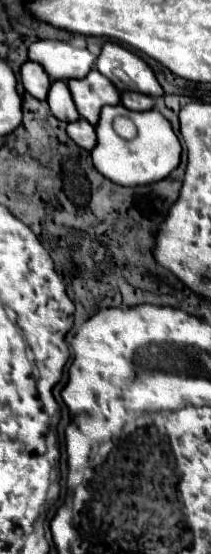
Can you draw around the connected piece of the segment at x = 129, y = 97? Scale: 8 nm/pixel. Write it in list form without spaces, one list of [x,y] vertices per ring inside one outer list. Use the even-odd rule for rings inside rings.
[[[122,92],[122,104],[128,110],[152,110],[154,98],[140,94],[140,92]]]

